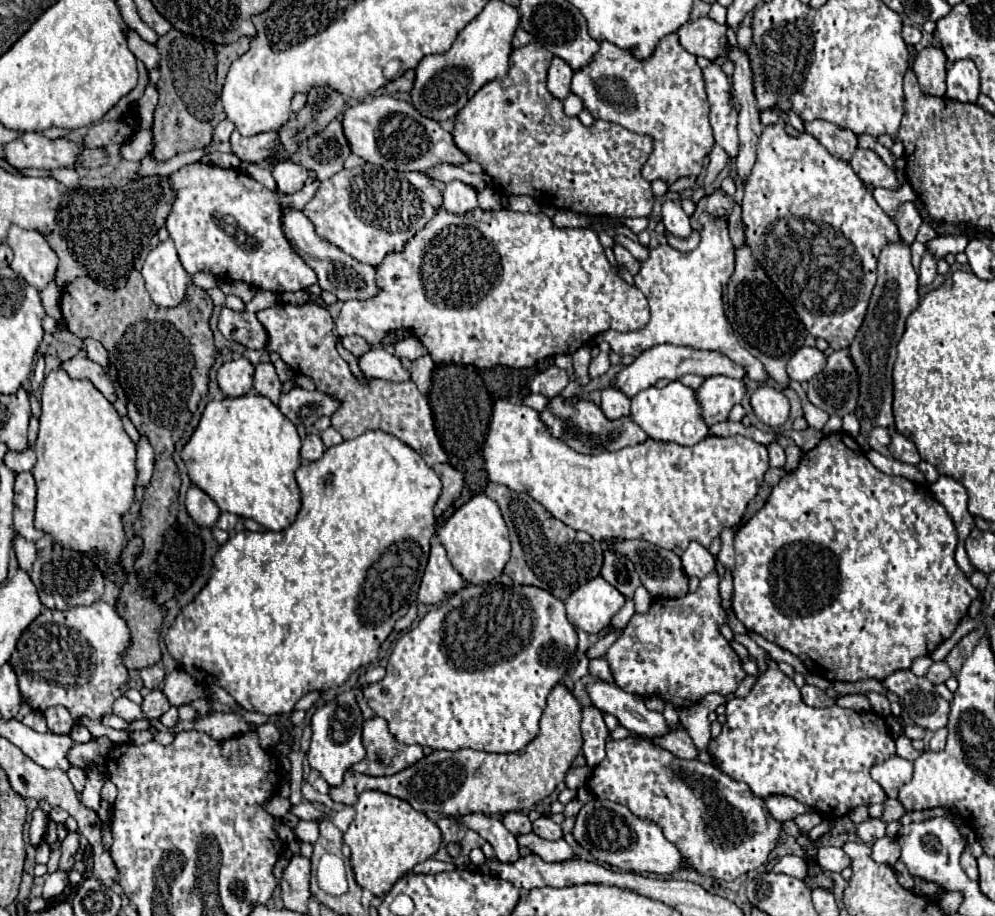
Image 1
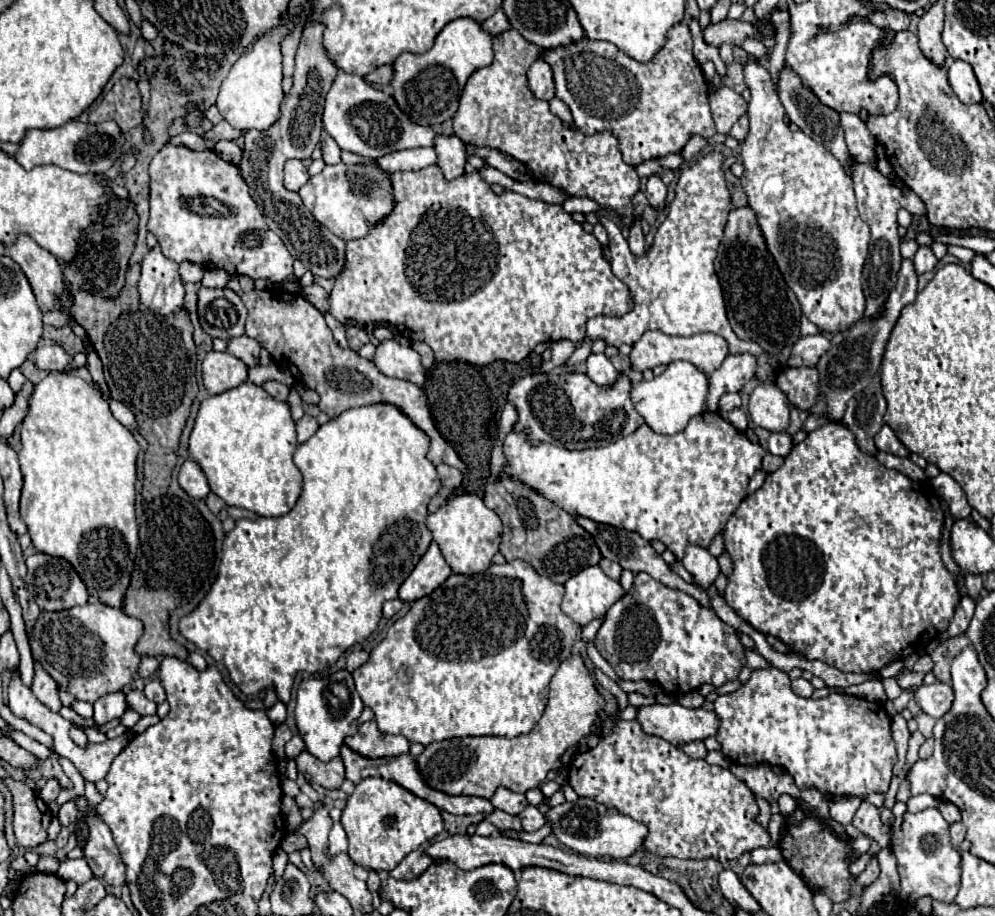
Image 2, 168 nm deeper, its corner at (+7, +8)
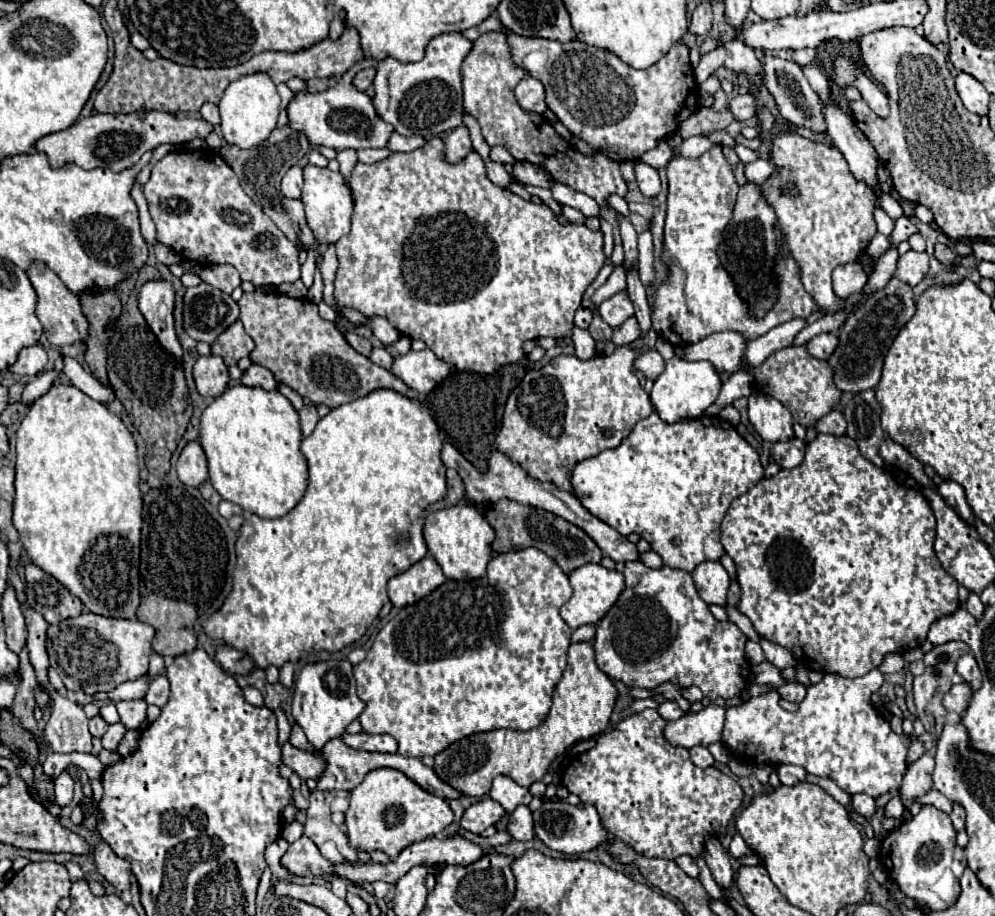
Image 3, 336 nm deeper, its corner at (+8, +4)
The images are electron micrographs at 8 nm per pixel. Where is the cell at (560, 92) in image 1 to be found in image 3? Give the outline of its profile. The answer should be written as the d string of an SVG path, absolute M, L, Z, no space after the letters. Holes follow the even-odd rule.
M526 74L516 86L516 98L520 106L528 112L542 114L546 110L546 92L542 88L542 82L534 80L530 74Z

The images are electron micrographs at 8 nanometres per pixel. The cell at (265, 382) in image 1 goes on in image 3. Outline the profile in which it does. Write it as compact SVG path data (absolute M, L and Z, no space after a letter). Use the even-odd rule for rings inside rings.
M240 320L212 342L212 354L222 356L228 366L236 364L244 356L250 356L252 350L254 350L254 340L244 332Z

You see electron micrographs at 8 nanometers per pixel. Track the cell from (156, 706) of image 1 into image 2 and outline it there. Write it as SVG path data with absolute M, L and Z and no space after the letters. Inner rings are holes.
M151 678L147 684L145 684L145 696L153 702L165 702L165 690L163 690L163 684L157 680L157 678Z

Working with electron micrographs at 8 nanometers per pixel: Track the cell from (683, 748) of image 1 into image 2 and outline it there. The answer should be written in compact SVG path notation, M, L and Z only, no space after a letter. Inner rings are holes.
M691 742L691 744L683 744L681 750L689 756L689 758L705 758L707 756L707 748L703 742Z

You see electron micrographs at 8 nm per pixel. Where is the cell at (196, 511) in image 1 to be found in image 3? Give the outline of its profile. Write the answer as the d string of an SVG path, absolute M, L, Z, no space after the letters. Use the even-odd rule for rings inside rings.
M190 442L186 444L186 448L182 450L180 458L178 458L178 478L182 484L192 486L192 488L200 488L206 480L208 480L208 468L206 468L206 456L200 448L198 442Z

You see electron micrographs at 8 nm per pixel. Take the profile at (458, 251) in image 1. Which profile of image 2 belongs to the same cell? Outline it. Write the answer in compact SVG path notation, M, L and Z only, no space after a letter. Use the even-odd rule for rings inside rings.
M427 166L415 172L385 172L387 178L391 180L393 186L393 202L395 208L391 210L389 216L385 216L381 222L377 222L367 236L349 240L345 248L345 268L343 272L335 278L335 286L329 294L329 312L339 320L339 322L359 322L359 324L391 324L399 330L401 336L407 340L415 342L427 342L433 352L437 362L469 362L475 366L487 366L493 364L495 360L507 360L507 362L521 362L527 358L527 354L533 350L535 344L539 342L553 342L567 338L571 342L581 342L585 336L585 322L591 316L599 314L609 314L609 316L621 316L631 308L631 296L627 296L627 286L611 272L611 264L603 258L603 250L599 240L591 234L585 232L579 222L575 222L563 206L553 206L543 200L533 200L527 196L519 196L515 192L503 192L495 194L491 186L481 178L479 170L465 172L463 176L455 180L445 180L441 168Z

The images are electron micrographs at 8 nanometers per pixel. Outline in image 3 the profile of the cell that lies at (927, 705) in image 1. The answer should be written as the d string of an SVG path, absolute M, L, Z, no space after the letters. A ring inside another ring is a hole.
M958 684L958 686L952 686L952 688L946 692L946 696L942 698L942 704L944 704L946 712L956 712L956 714L962 714L962 712L968 708L970 700L972 700L972 696L970 696L970 694L972 694L972 692L970 692L968 684Z

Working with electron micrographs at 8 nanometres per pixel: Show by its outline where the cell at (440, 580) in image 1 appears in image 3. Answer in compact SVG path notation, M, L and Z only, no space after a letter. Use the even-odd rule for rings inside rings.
M428 554L414 566L410 566L404 574L394 576L388 582L388 598L394 606L404 608L428 596L434 588L438 588L446 580L438 562Z

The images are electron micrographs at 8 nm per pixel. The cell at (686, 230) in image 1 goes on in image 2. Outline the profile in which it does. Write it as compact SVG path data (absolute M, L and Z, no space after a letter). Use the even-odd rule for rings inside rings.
M649 176L647 178L647 186L645 186L645 196L649 200L649 204L659 210L665 206L665 198L667 198L667 186L663 184L661 176Z

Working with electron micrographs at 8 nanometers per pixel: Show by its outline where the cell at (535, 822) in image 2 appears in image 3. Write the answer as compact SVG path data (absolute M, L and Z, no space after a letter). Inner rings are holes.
M518 806L510 814L508 832L512 834L514 840L532 840L534 838L534 818L532 818L532 810L528 806Z

